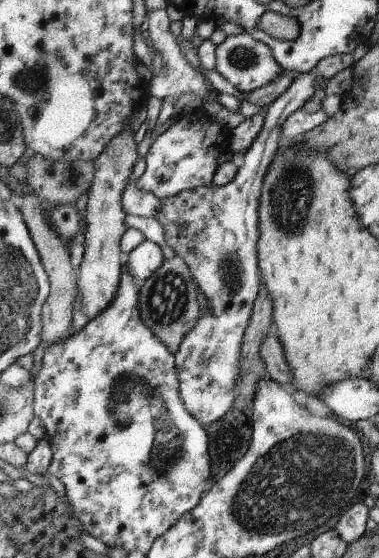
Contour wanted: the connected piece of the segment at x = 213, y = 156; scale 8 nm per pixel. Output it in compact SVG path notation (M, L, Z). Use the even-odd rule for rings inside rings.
M189 108L188 111L174 114L170 127L157 137L146 156L147 169L137 183L150 193L156 193L162 200L179 195L184 190L213 183L212 177L215 177L218 157L222 153L218 143L220 129L218 123L205 118L205 114L197 123L192 123L190 117L194 111Z

